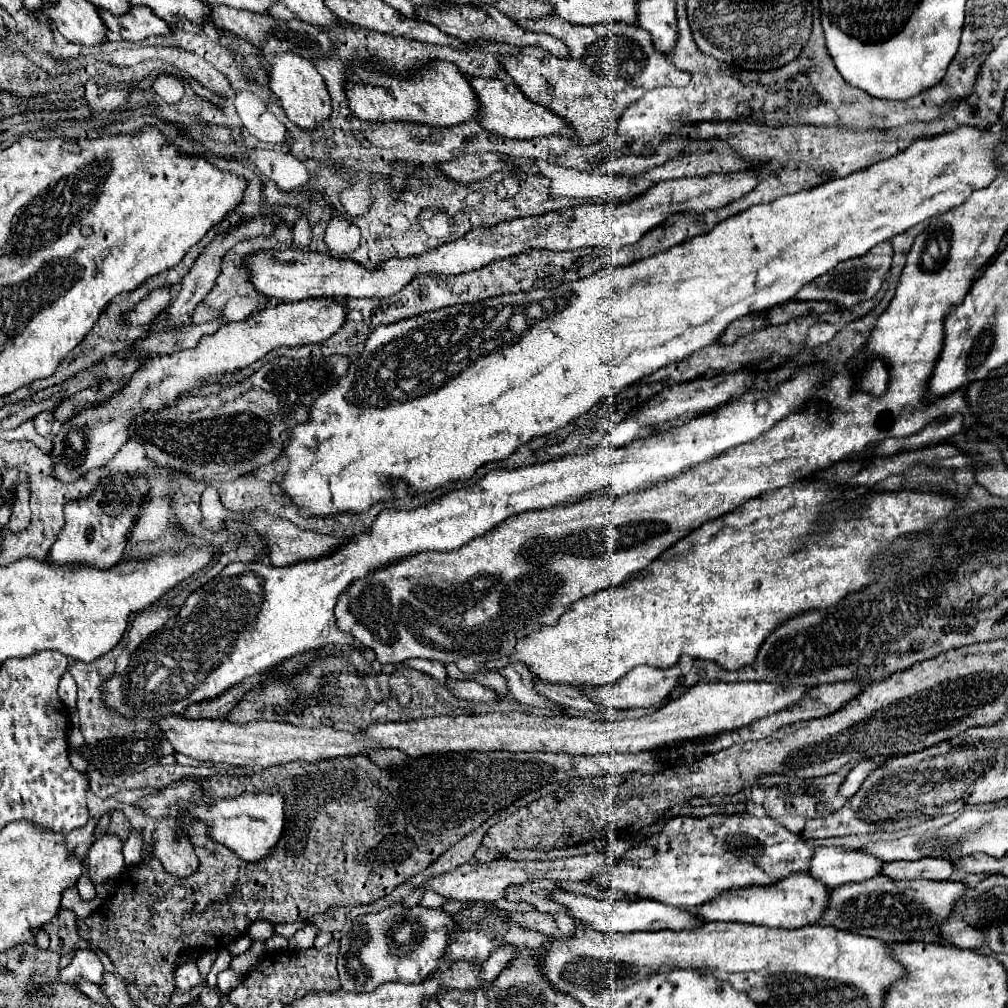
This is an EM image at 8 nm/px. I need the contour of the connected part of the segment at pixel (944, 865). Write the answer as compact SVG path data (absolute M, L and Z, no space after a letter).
M919 859L919 861L895 861L885 863L883 873L891 879L949 879L953 865L947 859Z

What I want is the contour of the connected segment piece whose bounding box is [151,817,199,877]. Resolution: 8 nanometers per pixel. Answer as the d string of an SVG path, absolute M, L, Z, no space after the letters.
M163 819L157 829L153 831L153 855L163 863L163 867L177 877L193 875L199 867L197 857L189 839L175 841L175 819Z

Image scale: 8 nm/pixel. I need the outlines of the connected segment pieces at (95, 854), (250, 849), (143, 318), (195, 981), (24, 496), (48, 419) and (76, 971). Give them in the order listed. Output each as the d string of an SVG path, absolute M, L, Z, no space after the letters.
M109 833L99 837L95 845L91 845L87 853L87 869L95 885L123 871L125 861L121 849L123 849L123 839L119 835L109 835Z
M243 793L235 799L215 799L211 807L195 803L191 807L191 819L201 819L209 825L209 837L235 851L245 861L261 861L269 855L269 849L277 843L283 831L283 795L267 793Z
M163 287L163 289L157 289L153 293L149 293L143 301L139 301L139 305L135 305L135 309L127 315L127 319L135 325L141 325L141 323L149 323L151 319L155 319L159 313L163 313L167 309L171 301L171 295L169 295L169 289Z
M193 961L181 965L177 971L175 971L175 989L177 991L193 991L195 987L199 987L203 983L197 967L193 965Z
M22 481L17 485L16 492L12 515L7 525L8 529L14 533L25 529L29 525L32 515L29 507L30 485Z
M51 411L39 413L39 415L33 419L33 423L35 423L35 431L37 431L39 435L49 435L49 433L51 433L51 427L53 427L53 413L51 413Z
M79 949L71 961L71 965L67 965L63 969L63 981L67 983L75 983L79 977L93 981L93 983L101 983L103 979L103 965L99 961L99 957L91 951L91 949Z

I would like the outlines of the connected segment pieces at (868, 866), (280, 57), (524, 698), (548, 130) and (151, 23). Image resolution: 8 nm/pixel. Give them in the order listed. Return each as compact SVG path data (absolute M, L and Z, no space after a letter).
M815 847L815 853L809 861L809 869L807 873L819 881L823 881L823 885L827 885L827 889L833 889L837 885L843 883L855 883L855 881L865 881L871 879L875 875L879 875L883 861L869 857L857 849L841 849L841 847Z
M277 53L277 55L269 55L267 57L269 63L269 85L271 91L279 95L281 99L281 107L285 111L285 115L291 119L291 123L295 123L297 127L305 129L305 131L315 131L323 121L329 121L331 117L331 97L327 93L325 81L319 75L319 71L315 69L315 65L303 57L299 57L297 53Z
M507 663L505 667L499 669L499 673L507 679L509 691L515 701L525 703L525 705L539 705L539 707L549 707L549 709L561 709L559 705L551 703L549 699L541 697L535 693L531 685L531 671L523 663Z
M479 77L479 79L469 79L471 87L475 89L479 103L481 103L481 119L479 123L495 133L495 135L503 135L509 139L535 139L535 137L551 137L551 135L559 135L563 129L569 129L567 121L563 121L563 117L551 113L547 107L533 103L531 99L527 99L521 89L509 81L509 79L487 79L487 77Z
M133 7L127 15L113 15L105 9L99 9L99 15L109 31L121 35L127 41L143 41L149 35L171 35L171 27L163 19L155 17L155 13L151 13L147 7Z

